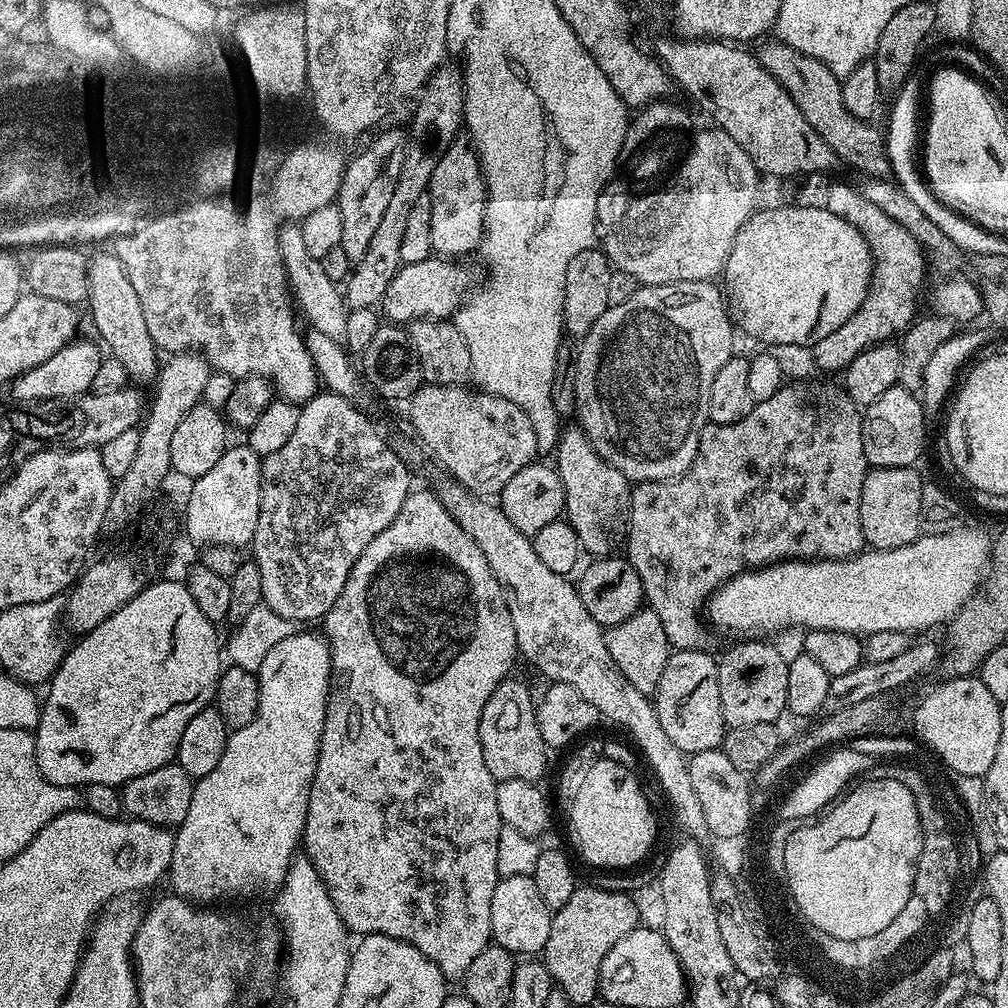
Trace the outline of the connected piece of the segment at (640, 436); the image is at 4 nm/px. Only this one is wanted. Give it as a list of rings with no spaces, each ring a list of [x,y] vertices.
[[[695,280],[694,282],[674,282],[673,284],[649,284],[647,286],[637,287],[634,294],[630,295],[630,298],[626,302],[623,302],[620,306],[608,307],[602,314],[602,318],[598,318],[598,322],[594,322],[594,326],[589,332],[582,337],[579,341],[580,349],[577,347],[574,352],[574,379],[576,381],[576,411],[575,415],[580,416],[578,421],[579,427],[583,429],[586,438],[591,442],[594,450],[598,455],[602,457],[610,466],[614,466],[614,469],[618,470],[625,476],[629,482],[643,482],[646,480],[675,480],[676,477],[681,476],[686,469],[694,462],[696,457],[696,451],[698,450],[698,442],[700,441],[700,435],[704,429],[705,424],[709,423],[708,418],[708,403],[710,402],[710,386],[714,382],[714,378],[718,374],[718,370],[722,370],[722,366],[726,366],[726,362],[731,360],[734,355],[734,349],[732,349],[732,324],[734,328],[734,320],[730,315],[729,305],[726,303],[726,296],[723,291],[720,292],[716,289],[717,285],[710,280]]]

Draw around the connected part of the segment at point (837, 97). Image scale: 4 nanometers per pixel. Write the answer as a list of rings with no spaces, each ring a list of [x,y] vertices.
[[[779,42],[762,45],[758,59],[760,65],[788,91],[798,110],[802,110],[806,122],[810,122],[810,126],[814,126],[826,146],[830,146],[837,161],[845,160],[850,167],[857,168],[868,176],[877,176],[880,180],[892,176],[891,162],[885,148],[885,133],[881,129],[879,132],[875,123],[860,120],[857,116],[852,116],[850,110],[846,110],[842,102],[841,77],[835,76],[822,62]]]

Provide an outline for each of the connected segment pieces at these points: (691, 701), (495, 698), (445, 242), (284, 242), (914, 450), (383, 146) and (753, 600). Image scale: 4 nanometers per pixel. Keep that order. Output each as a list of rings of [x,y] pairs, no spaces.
[[[676,650],[669,655],[662,682],[654,694],[654,707],[666,738],[686,754],[714,750],[724,743],[726,725],[722,718],[722,694],[718,694],[718,663],[704,650]]]
[[[506,678],[490,694],[486,706],[482,706],[482,718],[478,722],[478,738],[482,742],[482,758],[493,780],[522,779],[540,782],[548,768],[550,749],[538,730],[537,701],[532,692],[520,680]]]
[[[467,139],[464,140],[452,140],[443,149],[445,152],[435,157],[433,176],[427,188],[426,195],[432,200],[430,242],[433,253],[440,258],[464,258],[467,252],[475,253],[484,236],[487,190],[475,147]]]
[[[288,226],[280,232],[280,257],[284,263],[287,287],[296,295],[305,318],[312,323],[311,331],[326,334],[326,338],[343,341],[346,334],[346,318],[349,313],[345,297],[338,285],[330,282],[330,278],[326,278],[320,262],[307,252],[306,245],[302,242],[302,230],[298,226]]]
[[[899,386],[886,390],[882,398],[862,412],[862,446],[872,468],[910,468],[924,452],[929,421],[925,419],[921,397]]]
[[[392,128],[372,140],[369,148],[364,148],[356,157],[349,159],[344,166],[338,203],[342,214],[342,238],[340,246],[346,250],[348,257],[354,262],[360,261],[366,248],[370,246],[370,238],[389,205],[390,198],[395,196],[395,183],[403,166],[406,153],[406,136],[398,129]]]
[[[961,526],[946,534],[934,534],[929,536],[922,534],[914,542],[897,548],[882,548],[879,550],[864,550],[855,556],[849,556],[846,560],[782,560],[779,564],[769,564],[763,568],[741,572],[732,580],[727,580],[716,592],[712,593],[712,599],[706,605],[706,616],[713,629],[721,628],[724,632],[748,632],[744,634],[768,634],[764,632],[780,632],[783,628],[796,628],[801,624],[804,630],[821,628],[822,630],[834,630],[835,632],[850,632],[853,634],[867,634],[881,632],[882,630],[898,630],[915,634],[923,628],[932,628],[935,624],[947,625],[955,616],[961,606],[975,594],[980,587],[990,567],[990,540],[984,537],[976,528]]]

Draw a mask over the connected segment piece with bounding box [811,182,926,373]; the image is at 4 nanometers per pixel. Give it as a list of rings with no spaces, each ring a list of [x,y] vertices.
[[[830,183],[830,195],[824,208],[830,210],[830,214],[838,214],[838,218],[850,222],[850,226],[859,230],[872,251],[872,285],[868,288],[862,306],[846,322],[842,322],[834,334],[811,345],[817,369],[821,373],[839,373],[862,350],[891,341],[908,331],[918,316],[916,299],[924,288],[926,259],[924,249],[915,240],[915,231],[899,224],[882,205],[875,204],[854,185]]]

